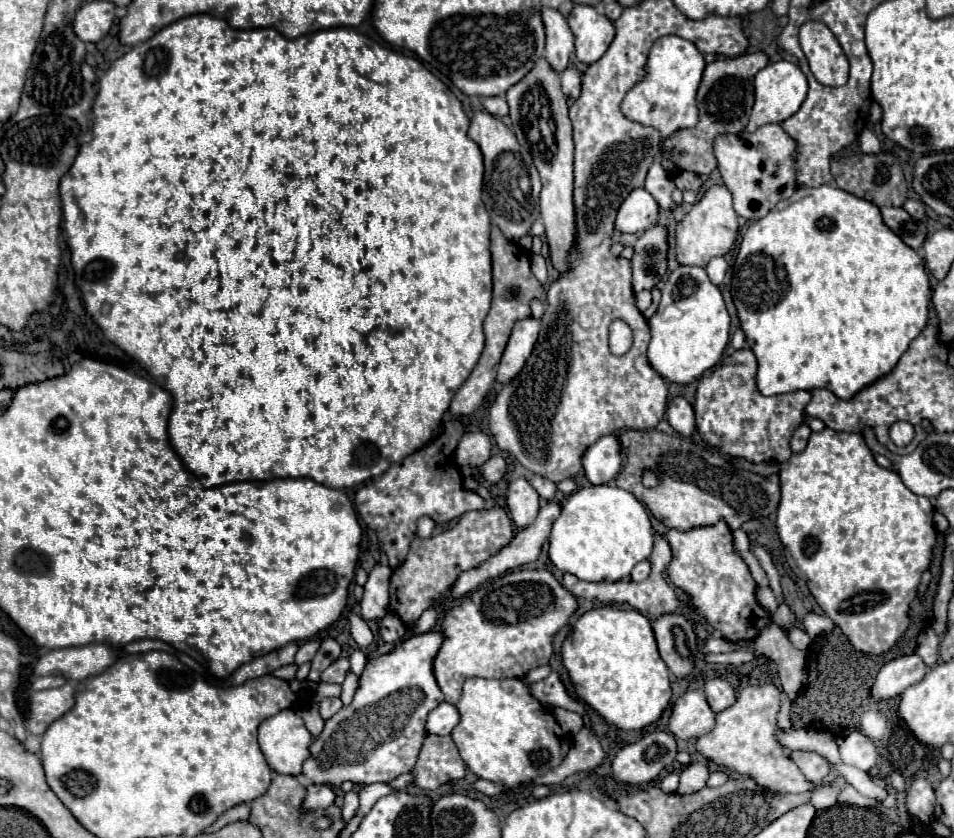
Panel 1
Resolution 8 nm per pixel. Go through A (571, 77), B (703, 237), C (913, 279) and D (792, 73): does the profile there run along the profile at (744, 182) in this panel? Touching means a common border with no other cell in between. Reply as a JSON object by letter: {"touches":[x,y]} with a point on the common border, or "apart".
{"A":"apart","B":{"touches":[732,201]},"C":{"touches":[770,209]},"D":{"touches":[762,125]}}

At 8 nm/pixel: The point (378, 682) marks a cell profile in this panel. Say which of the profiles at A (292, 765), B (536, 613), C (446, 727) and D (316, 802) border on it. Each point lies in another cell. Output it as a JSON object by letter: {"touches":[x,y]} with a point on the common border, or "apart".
{"A":{"touches":[307,758]},"B":{"touches":[433,667]},"C":{"touches":[428,715]},"D":{"touches":[324,784]}}

